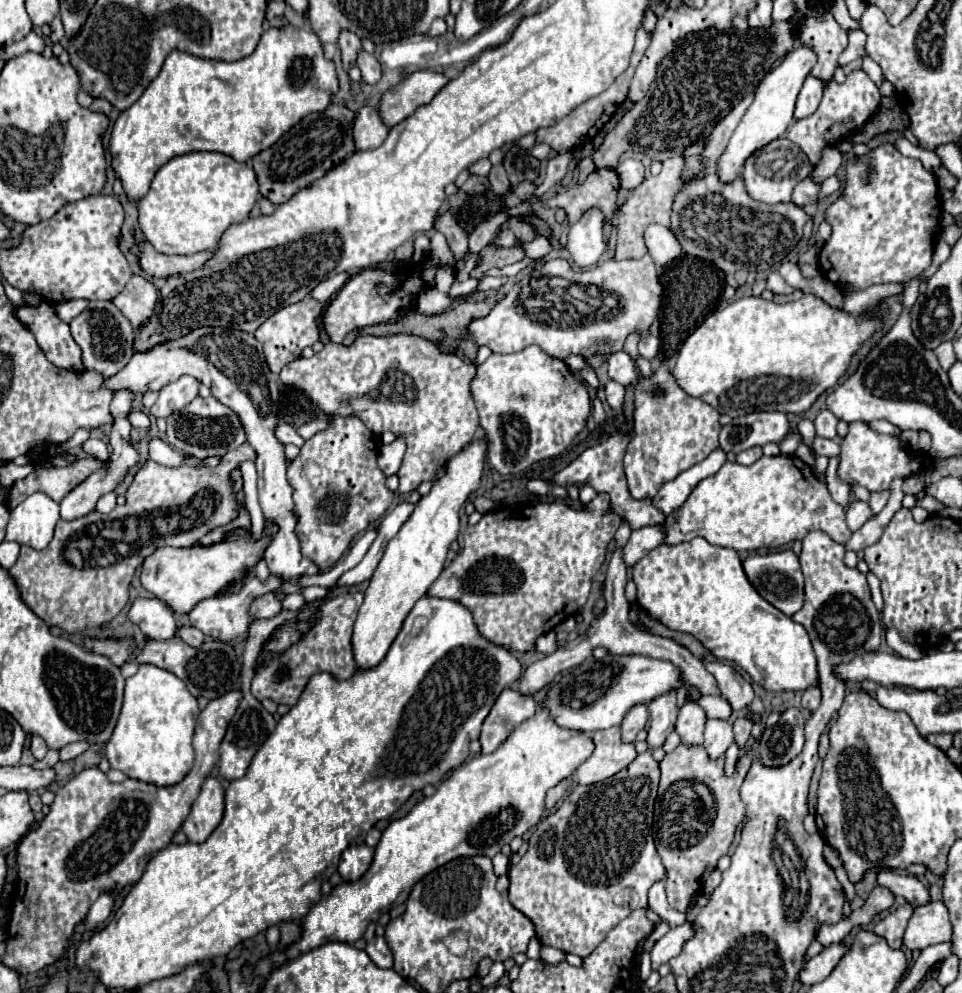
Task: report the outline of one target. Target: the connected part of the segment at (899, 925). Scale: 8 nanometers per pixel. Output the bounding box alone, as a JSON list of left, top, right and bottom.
[874,904,912,950]

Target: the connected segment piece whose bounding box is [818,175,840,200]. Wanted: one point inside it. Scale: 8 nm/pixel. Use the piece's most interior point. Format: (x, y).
(832, 184)

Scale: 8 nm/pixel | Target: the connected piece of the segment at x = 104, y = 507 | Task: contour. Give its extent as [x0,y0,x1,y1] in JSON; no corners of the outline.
[96,492,116,514]

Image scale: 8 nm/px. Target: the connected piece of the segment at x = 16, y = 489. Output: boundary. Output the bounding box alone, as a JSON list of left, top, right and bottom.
[8,458,104,510]

